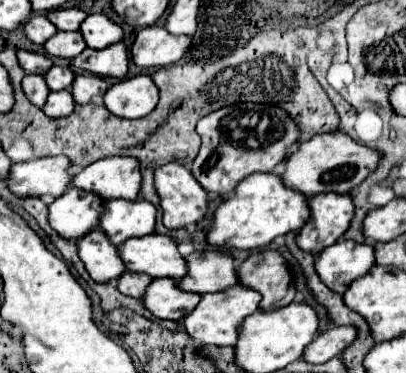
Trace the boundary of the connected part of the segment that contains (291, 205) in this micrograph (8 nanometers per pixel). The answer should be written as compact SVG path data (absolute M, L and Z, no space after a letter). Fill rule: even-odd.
M254 173L240 181L234 197L222 201L216 209L208 243L224 249L258 249L280 235L302 229L302 221L308 221L308 197L302 197L302 193L284 185L282 177L276 173Z

